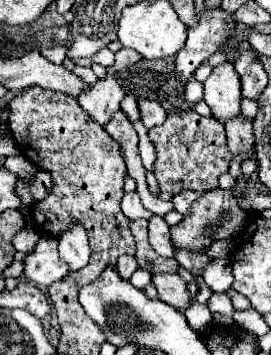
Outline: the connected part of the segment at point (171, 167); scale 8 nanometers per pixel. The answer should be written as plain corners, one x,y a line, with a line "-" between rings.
175,111
175,113
169,113
163,125
153,127
148,131
148,137
155,147
154,174
156,179
159,179
161,191
181,193
185,189
191,189
191,191
215,189
219,175
229,169
229,163
233,159
233,155
227,151
227,145
225,145
227,143
225,127
217,119
201,117
197,111

